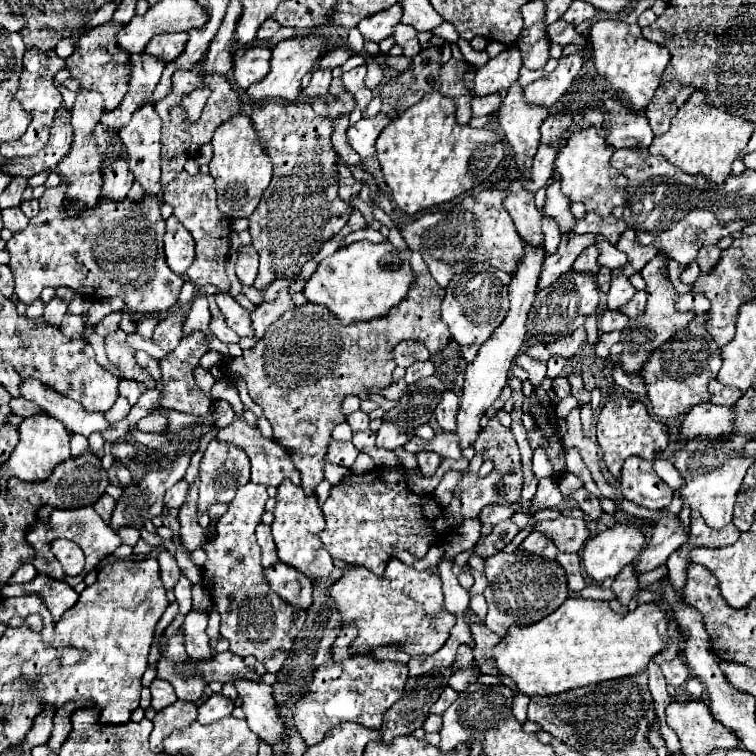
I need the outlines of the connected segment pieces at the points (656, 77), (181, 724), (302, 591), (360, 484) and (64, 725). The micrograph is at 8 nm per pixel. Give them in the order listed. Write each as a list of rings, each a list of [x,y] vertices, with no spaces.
[[[606,19],[596,21],[590,29],[590,45],[594,55],[596,71],[606,77],[616,91],[626,93],[630,99],[630,107],[634,111],[646,109],[646,105],[652,101],[656,87],[662,83],[662,73],[670,61],[670,53],[666,47],[648,41],[642,35],[642,29],[638,25],[628,25],[622,21]]]
[[[176,701],[154,717],[154,731],[150,734],[150,749],[154,753],[164,752],[163,740],[176,729],[184,729],[197,719],[196,703]]]
[[[276,563],[274,567],[264,569],[264,575],[270,587],[294,607],[308,609],[312,605],[312,581],[300,575],[298,569],[284,563]]]
[[[400,461],[398,469],[378,471],[376,467],[364,475],[350,475],[332,487],[330,497],[322,505],[326,529],[320,533],[320,539],[334,559],[362,565],[380,577],[394,549],[406,549],[422,559],[432,545],[446,541],[444,507],[432,495],[416,495],[408,477],[410,473]]]
[[[72,701],[72,703],[64,703],[64,707],[60,707],[60,711],[58,711],[56,717],[54,717],[54,731],[52,731],[50,741],[48,741],[48,745],[50,745],[50,749],[52,749],[54,753],[60,751],[60,745],[64,743],[64,739],[66,739],[68,733],[72,731],[70,715],[72,715],[72,711],[74,711],[76,707],[78,707],[78,705],[76,705],[74,701]]]

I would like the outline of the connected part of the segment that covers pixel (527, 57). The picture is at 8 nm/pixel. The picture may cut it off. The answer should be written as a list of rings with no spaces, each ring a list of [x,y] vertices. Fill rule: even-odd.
[[[528,1],[522,7],[524,29],[518,37],[518,49],[524,67],[542,69],[550,59],[550,39],[544,23],[544,1]]]

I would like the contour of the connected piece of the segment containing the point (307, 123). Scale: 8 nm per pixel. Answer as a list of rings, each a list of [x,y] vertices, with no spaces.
[[[344,91],[340,99],[346,99],[346,103],[338,101],[334,95],[326,97],[328,117],[314,113],[308,101],[280,103],[280,99],[268,99],[268,103],[254,105],[252,121],[274,165],[272,181],[260,205],[248,217],[252,245],[260,255],[260,271],[254,281],[258,291],[264,291],[274,279],[298,277],[302,265],[348,221],[350,209],[338,197],[336,151],[332,149],[330,135],[334,121],[356,109],[356,99],[348,91]]]

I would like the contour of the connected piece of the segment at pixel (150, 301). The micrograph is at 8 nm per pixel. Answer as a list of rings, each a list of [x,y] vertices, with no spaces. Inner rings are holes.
[[[64,183],[50,187],[40,197],[40,213],[30,219],[24,231],[14,233],[6,243],[10,251],[10,269],[16,279],[18,301],[30,305],[36,301],[44,287],[70,287],[76,293],[88,291],[92,297],[120,297],[128,311],[132,313],[158,313],[168,311],[180,295],[184,279],[168,269],[164,259],[164,219],[160,217],[158,195],[144,195],[140,203],[130,203],[128,197],[122,201],[100,199],[94,209],[84,211],[84,215],[68,217],[64,215]]]

